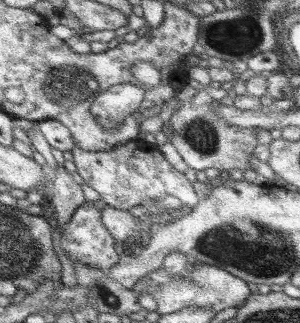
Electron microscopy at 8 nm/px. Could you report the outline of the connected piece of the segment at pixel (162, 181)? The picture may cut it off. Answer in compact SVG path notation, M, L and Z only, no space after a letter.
M137 138L121 142L109 150L88 152L75 147L71 153L77 172L87 186L99 192L105 206L139 212L141 209L143 211L144 206L153 204L152 200L166 194L179 198L185 206L192 208L198 203L199 194L195 193L192 182L185 177L185 172L174 169L157 151L156 146L145 144Z

